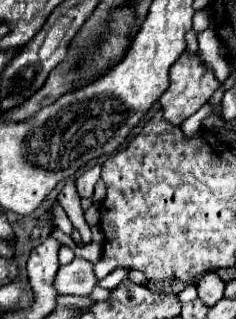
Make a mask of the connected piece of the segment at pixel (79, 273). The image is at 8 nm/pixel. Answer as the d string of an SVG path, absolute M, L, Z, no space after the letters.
M74 258L68 266L60 266L54 278L54 290L58 294L78 294L86 296L96 286L94 264L84 258Z

